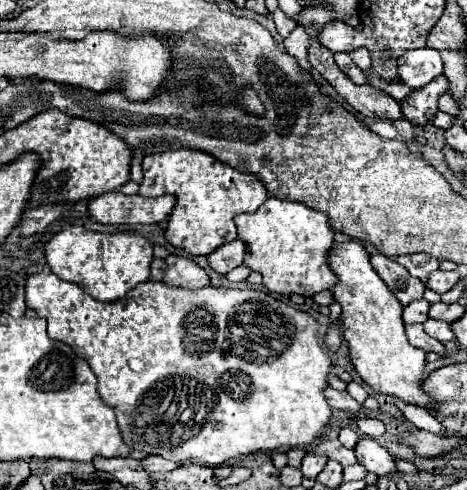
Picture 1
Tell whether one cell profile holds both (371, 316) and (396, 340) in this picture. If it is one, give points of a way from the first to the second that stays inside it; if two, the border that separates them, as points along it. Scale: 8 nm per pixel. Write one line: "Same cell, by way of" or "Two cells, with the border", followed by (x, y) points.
Same cell, by way of (381, 338)

